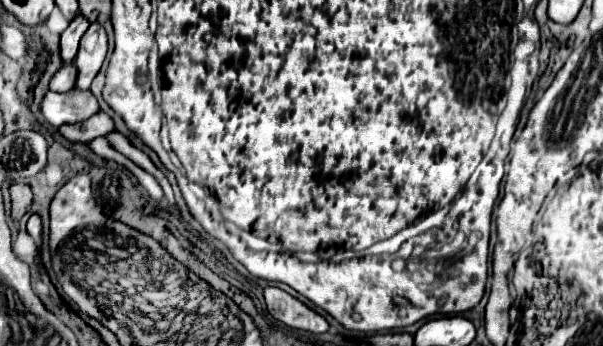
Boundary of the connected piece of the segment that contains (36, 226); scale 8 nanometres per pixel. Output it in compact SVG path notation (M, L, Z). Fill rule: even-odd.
M32 214L26 222L26 230L28 234L34 238L34 242L40 246L42 244L42 222L40 222L40 216L38 214Z

